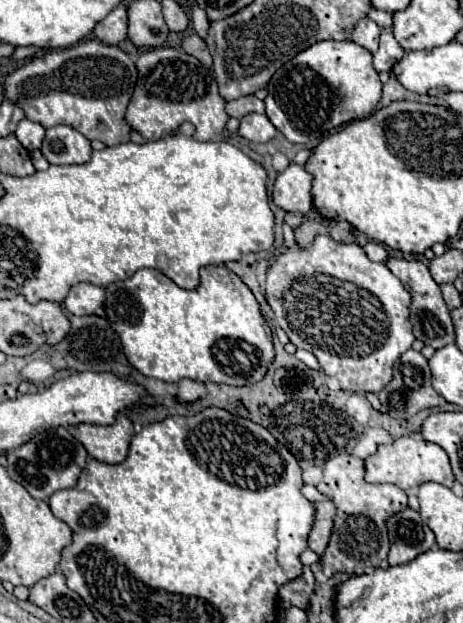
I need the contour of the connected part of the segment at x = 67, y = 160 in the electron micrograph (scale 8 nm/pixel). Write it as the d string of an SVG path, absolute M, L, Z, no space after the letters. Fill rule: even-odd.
M70 126L48 128L40 150L50 164L86 164L92 156L90 140Z

